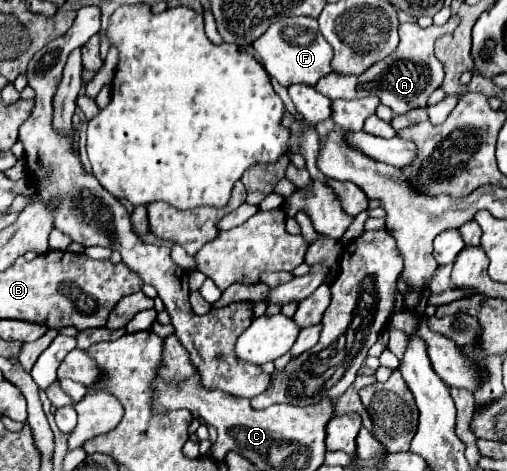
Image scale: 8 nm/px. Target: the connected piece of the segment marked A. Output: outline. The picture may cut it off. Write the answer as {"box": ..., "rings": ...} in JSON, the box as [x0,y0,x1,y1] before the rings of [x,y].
{"box":[314,16,460,114],"rings":[[[452,16],[444,26],[430,26],[430,28],[420,28],[418,24],[404,22],[400,24],[400,30],[398,30],[400,32],[398,50],[390,54],[390,58],[376,62],[374,66],[370,66],[370,70],[366,70],[360,76],[342,78],[336,74],[328,74],[314,88],[330,100],[340,100],[340,98],[352,100],[352,98],[364,98],[364,96],[374,94],[382,100],[382,104],[390,106],[394,114],[404,114],[406,110],[412,110],[414,106],[426,108],[426,98],[436,88],[440,88],[444,80],[444,66],[434,56],[434,42],[444,34],[452,34],[458,24],[460,24],[458,16]]]}

